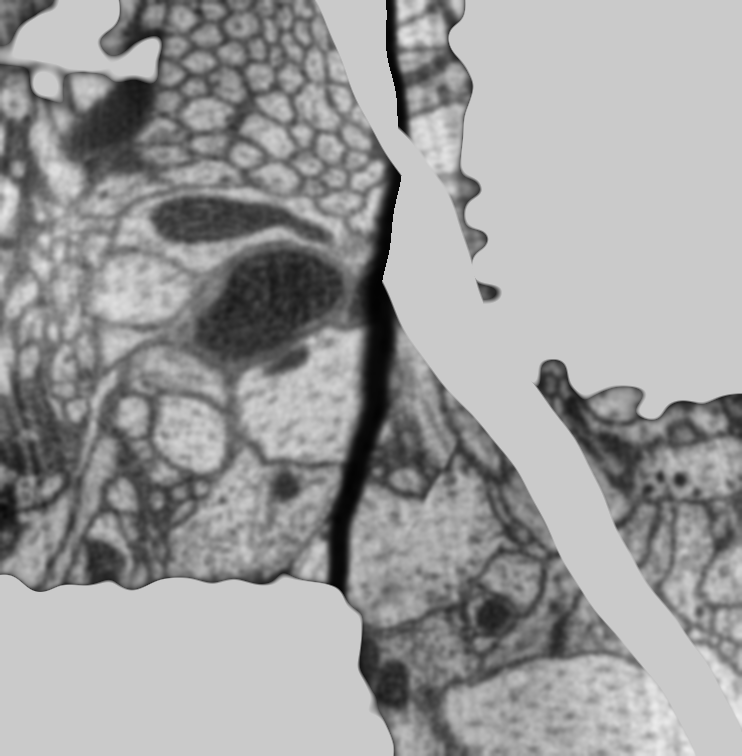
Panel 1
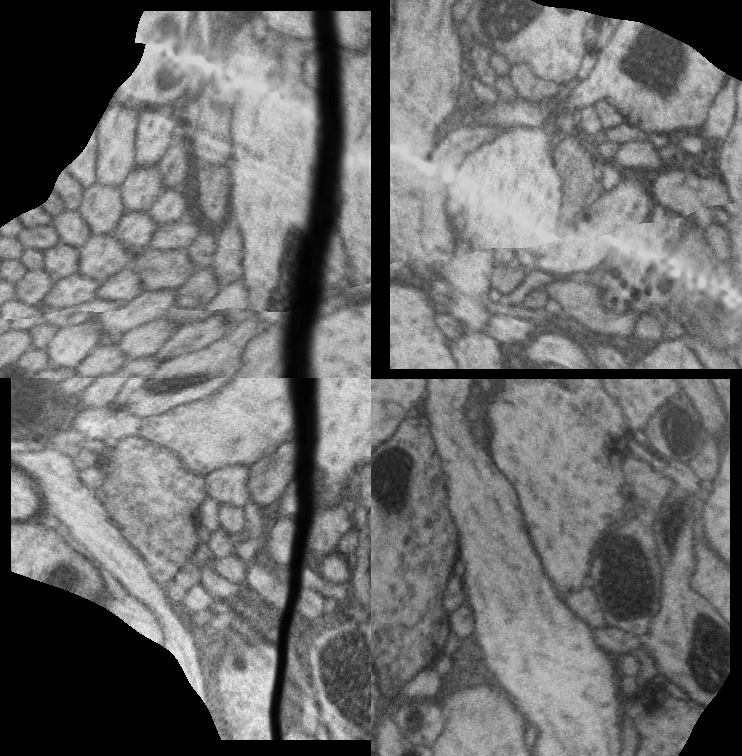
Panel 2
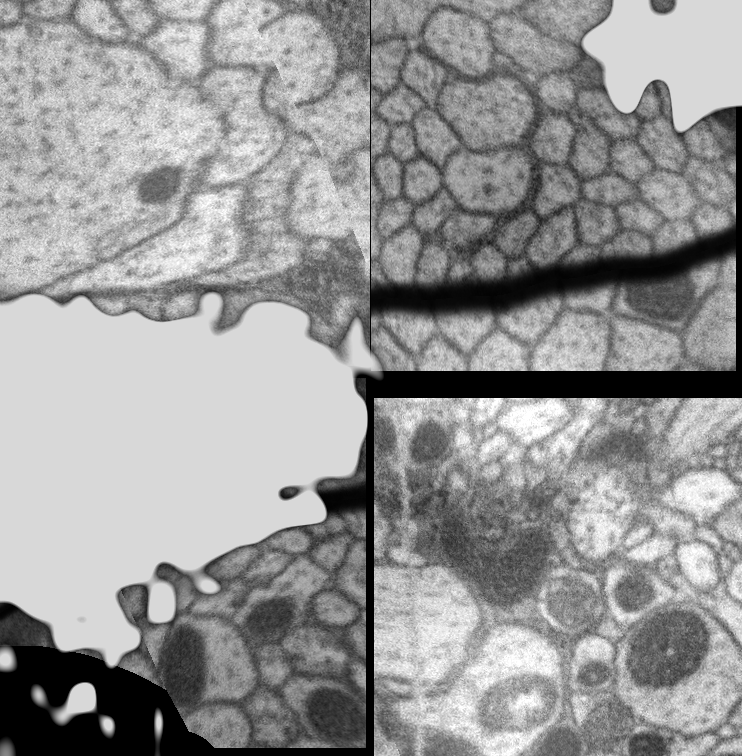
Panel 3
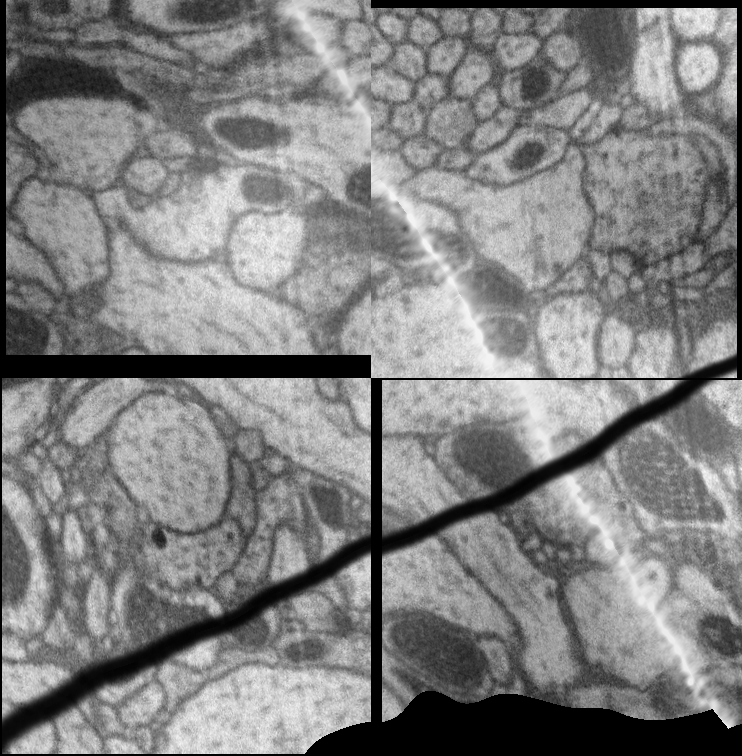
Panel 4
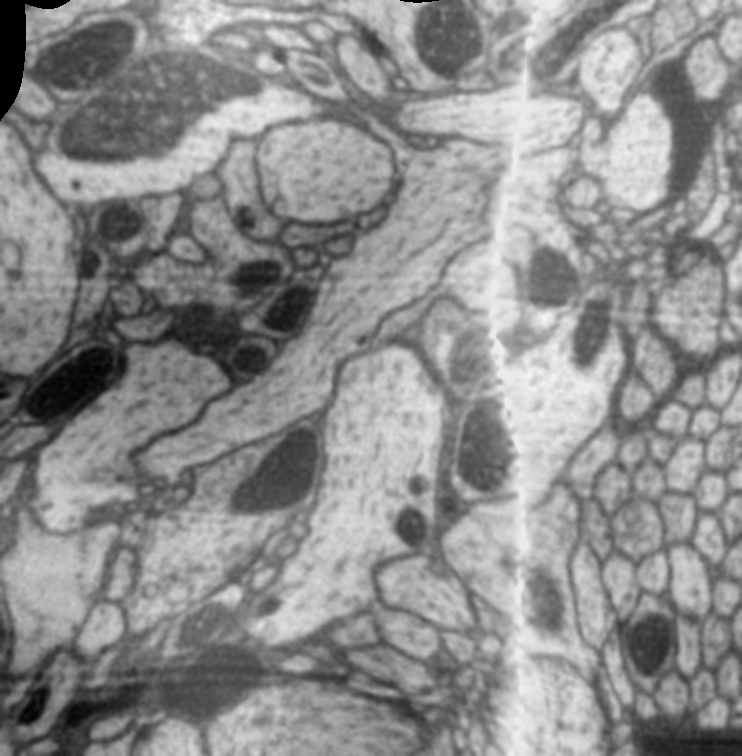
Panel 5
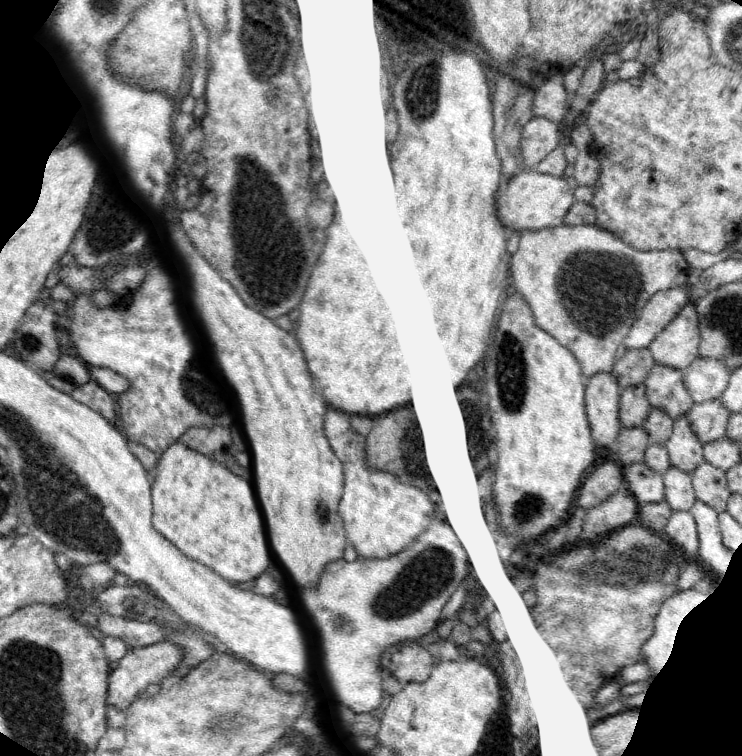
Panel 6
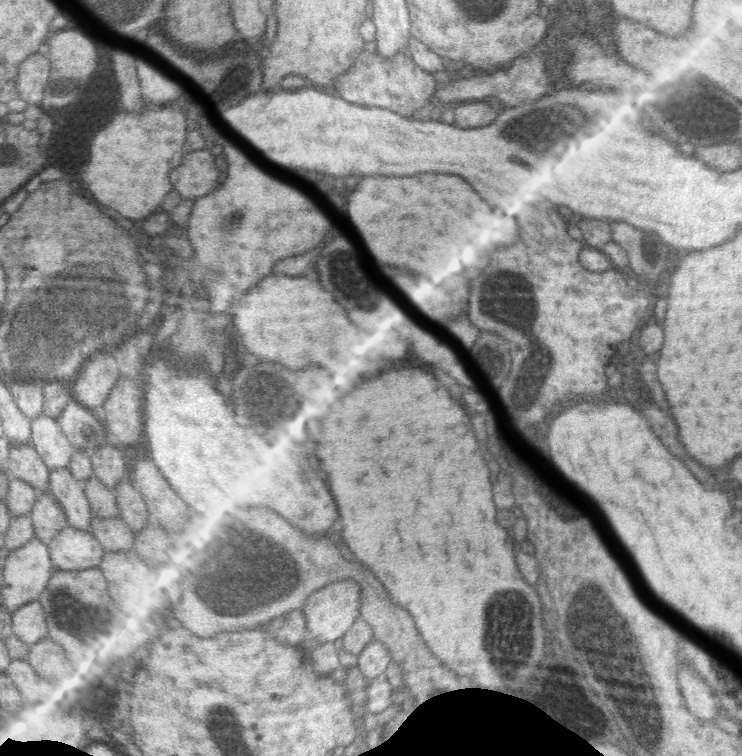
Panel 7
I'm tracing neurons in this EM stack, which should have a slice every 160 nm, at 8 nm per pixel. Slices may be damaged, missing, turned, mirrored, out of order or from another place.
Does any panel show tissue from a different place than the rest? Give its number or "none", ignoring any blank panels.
3

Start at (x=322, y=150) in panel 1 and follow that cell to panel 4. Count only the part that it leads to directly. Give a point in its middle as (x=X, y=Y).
(x=409, y=120)

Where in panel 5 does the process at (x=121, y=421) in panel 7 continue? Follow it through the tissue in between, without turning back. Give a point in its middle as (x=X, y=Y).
(x=635, y=400)

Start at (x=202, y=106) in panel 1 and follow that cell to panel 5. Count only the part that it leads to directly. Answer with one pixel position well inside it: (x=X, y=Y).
(x=688, y=657)

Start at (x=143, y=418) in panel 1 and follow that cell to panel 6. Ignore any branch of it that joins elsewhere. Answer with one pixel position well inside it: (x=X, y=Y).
(x=540, y=136)

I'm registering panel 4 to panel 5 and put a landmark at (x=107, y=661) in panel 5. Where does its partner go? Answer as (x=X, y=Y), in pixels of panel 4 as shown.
(x=708, y=584)

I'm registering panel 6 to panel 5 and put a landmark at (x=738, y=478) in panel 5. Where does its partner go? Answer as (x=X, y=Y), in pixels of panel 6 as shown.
(x=732, y=488)

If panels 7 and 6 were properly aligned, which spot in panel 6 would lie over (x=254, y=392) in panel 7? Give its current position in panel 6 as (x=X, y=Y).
(x=476, y=436)

